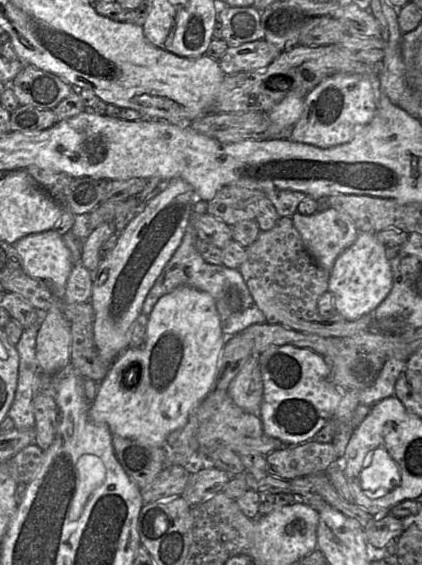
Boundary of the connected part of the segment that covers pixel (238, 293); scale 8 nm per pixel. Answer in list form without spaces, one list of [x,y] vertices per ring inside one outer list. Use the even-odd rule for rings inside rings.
[[[189,222],[181,244],[147,294],[142,313],[149,317],[155,304],[162,296],[178,287],[189,286],[206,292],[213,297],[220,316],[222,331],[227,338],[243,331],[250,325],[265,323],[265,315],[255,303],[240,271],[227,268],[224,265],[207,263],[196,248],[197,239],[196,229]]]

